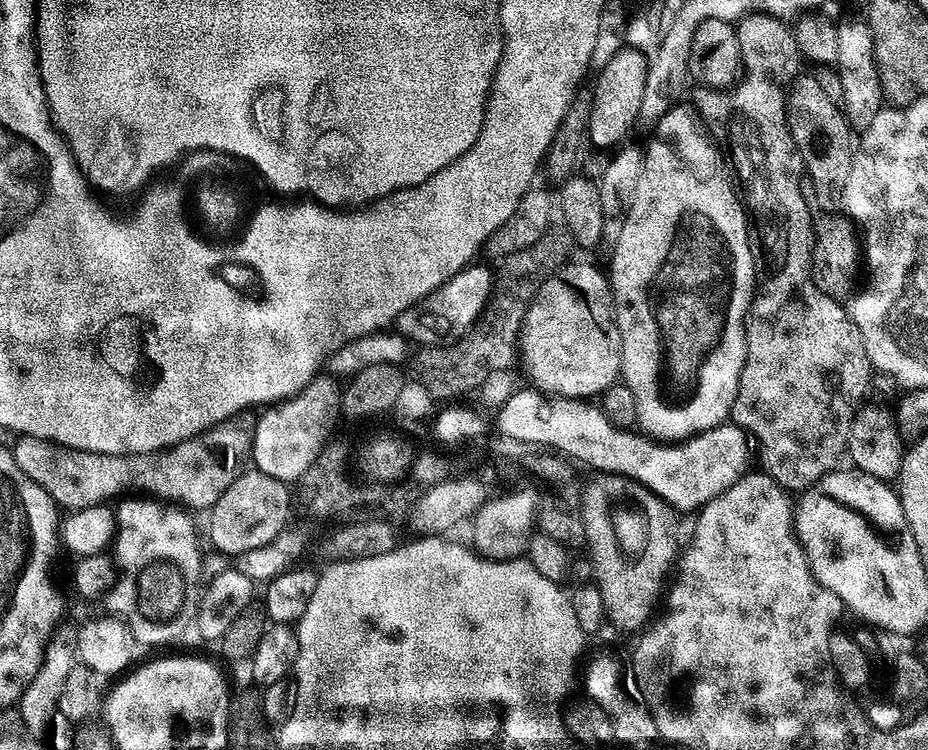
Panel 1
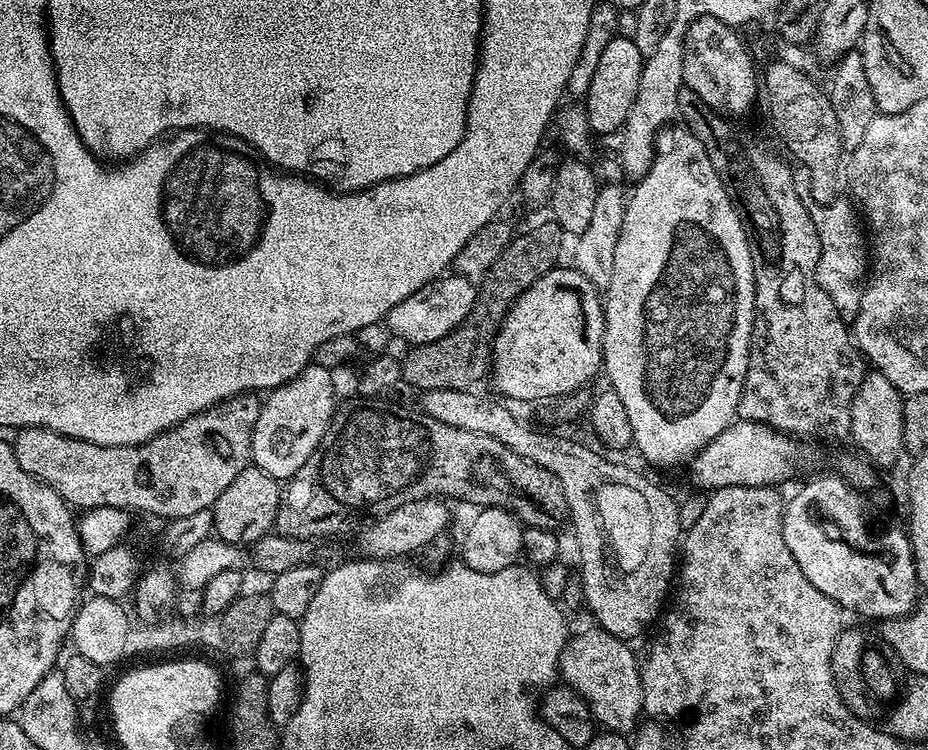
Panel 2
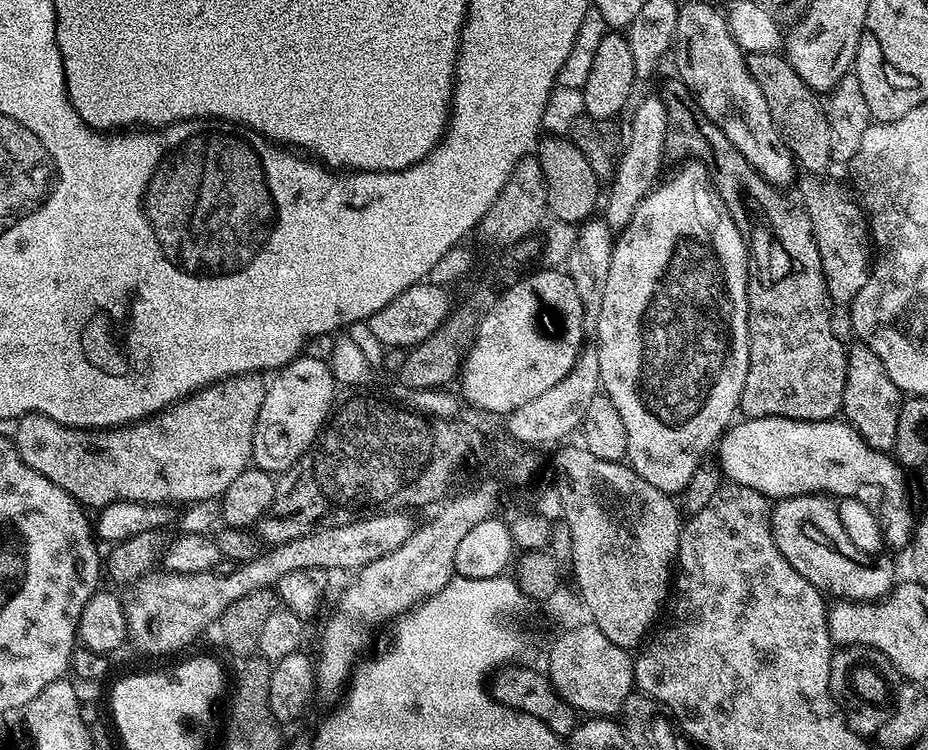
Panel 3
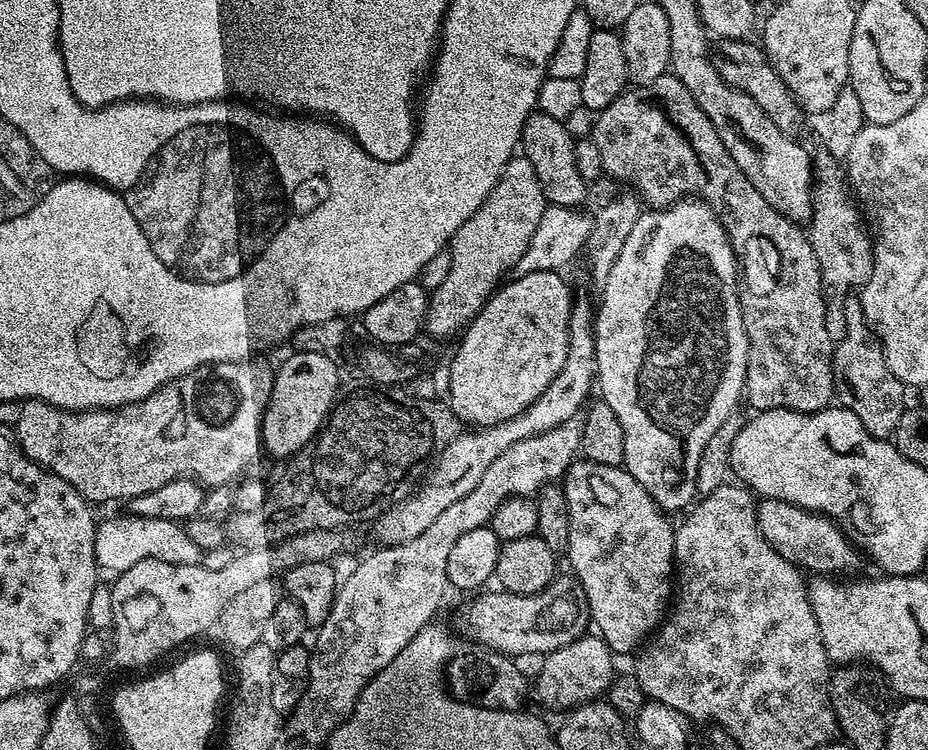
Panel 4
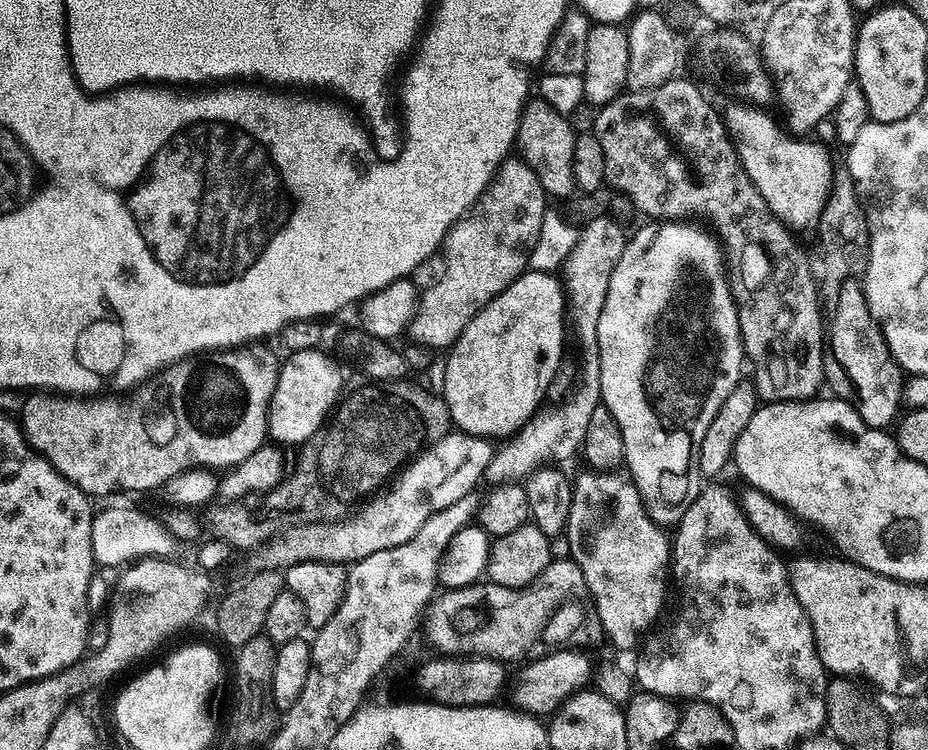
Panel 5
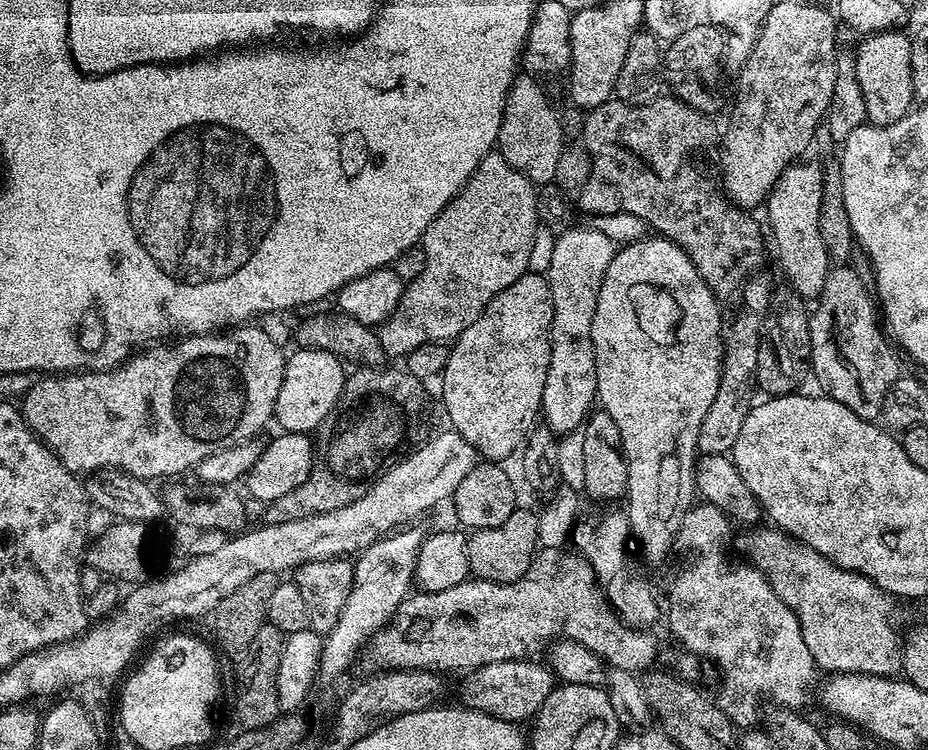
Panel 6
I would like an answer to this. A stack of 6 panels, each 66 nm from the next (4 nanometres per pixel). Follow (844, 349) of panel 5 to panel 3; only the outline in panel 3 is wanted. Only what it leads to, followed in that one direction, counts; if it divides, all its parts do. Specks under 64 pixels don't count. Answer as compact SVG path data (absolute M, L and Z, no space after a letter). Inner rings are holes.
M857 343L855 347L848 348L846 390L842 394L843 419L854 425L866 443L874 446L874 450L891 453L898 438L902 393L894 382L890 382L890 374L886 374L886 366L882 366L882 358L878 358L874 350L862 343Z

